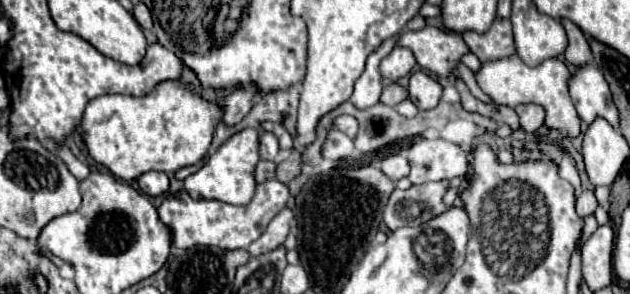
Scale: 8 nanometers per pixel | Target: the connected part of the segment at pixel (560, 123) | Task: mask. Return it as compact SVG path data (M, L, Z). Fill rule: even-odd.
M516 54L494 60L494 62L486 62L486 64L482 64L480 72L476 74L478 86L496 104L504 104L504 106L510 106L510 108L516 108L516 102L538 104L546 112L544 126L548 130L558 130L558 132L564 132L564 134L576 138L580 134L582 120L576 114L576 108L572 106L572 100L570 100L570 94L568 94L568 78L572 78L572 72L558 58L550 58L536 68L530 68L524 62L520 62L520 56L516 56Z

